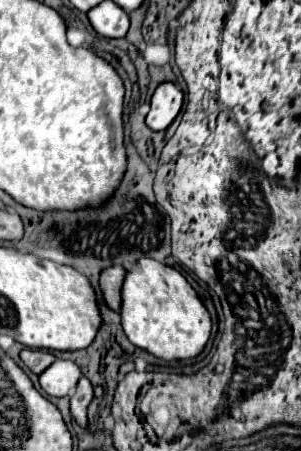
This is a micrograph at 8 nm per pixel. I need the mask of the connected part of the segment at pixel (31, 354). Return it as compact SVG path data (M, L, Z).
M23 348L21 350L21 360L23 364L33 370L35 374L41 374L47 366L51 366L55 362L55 356L47 350L29 350L29 348Z

